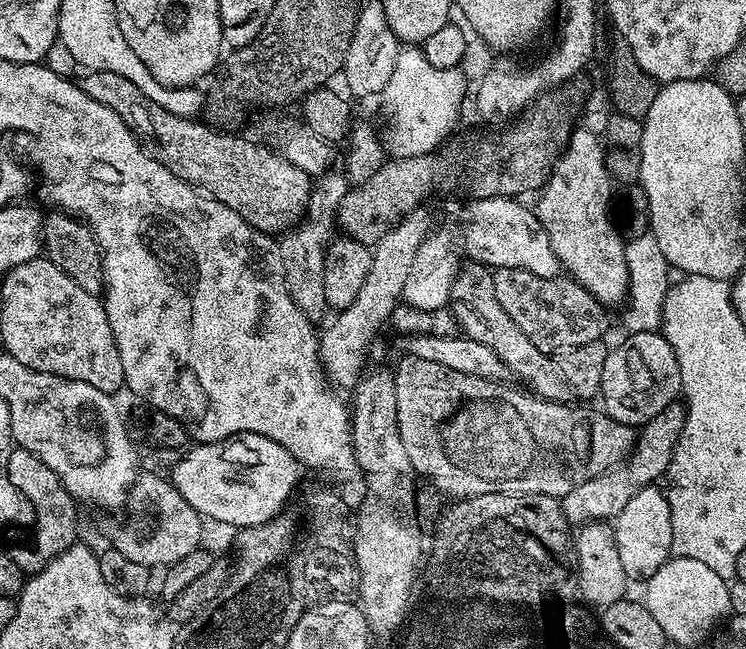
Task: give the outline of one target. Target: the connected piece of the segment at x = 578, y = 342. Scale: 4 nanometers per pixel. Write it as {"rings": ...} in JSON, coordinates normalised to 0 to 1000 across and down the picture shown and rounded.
{"rings":[[[673,411],[660,424],[664,458],[673,478],[688,490],[705,521],[721,539],[744,545],[764,533],[780,533],[786,527],[806,522],[815,505],[811,470],[802,467],[780,439],[765,428],[727,428],[710,418]]]}

